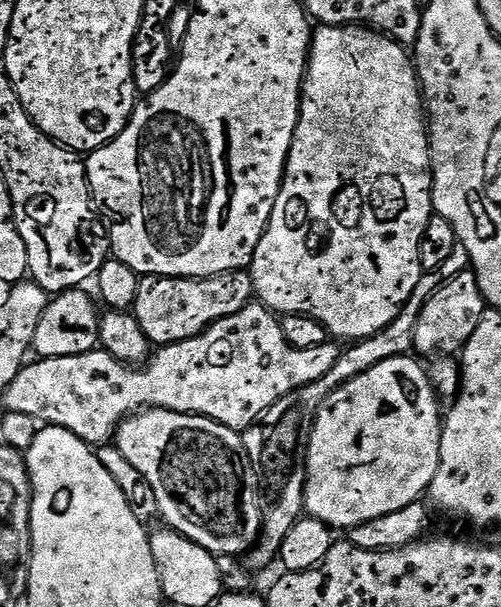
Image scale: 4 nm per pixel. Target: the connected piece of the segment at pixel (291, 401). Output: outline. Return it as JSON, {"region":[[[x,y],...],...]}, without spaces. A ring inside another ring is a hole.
{"region":[[[458,245],[451,258],[440,264],[440,268],[427,270],[422,275],[420,284],[412,288],[412,296],[400,308],[396,320],[388,324],[376,336],[355,342],[349,348],[343,349],[338,355],[336,364],[328,376],[308,384],[304,388],[296,388],[296,392],[288,392],[262,419],[255,422],[242,434],[242,442],[246,445],[246,457],[249,465],[258,470],[266,470],[264,478],[264,498],[268,505],[262,516],[262,532],[256,545],[245,555],[244,562],[251,571],[259,572],[271,561],[277,559],[280,548],[284,544],[284,536],[292,532],[292,524],[303,517],[306,501],[306,446],[310,443],[310,433],[318,416],[318,409],[328,400],[334,390],[338,390],[346,382],[351,382],[358,374],[368,372],[368,368],[376,368],[384,360],[407,357],[414,350],[416,324],[420,320],[422,306],[448,280],[452,280],[462,270],[470,266],[470,257],[462,245]]]}

